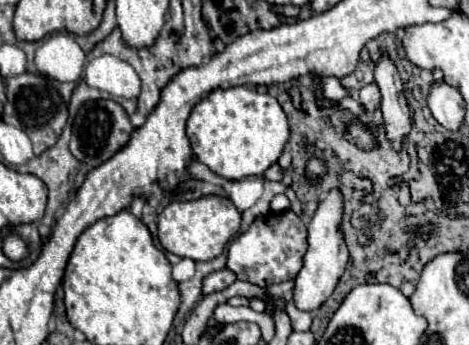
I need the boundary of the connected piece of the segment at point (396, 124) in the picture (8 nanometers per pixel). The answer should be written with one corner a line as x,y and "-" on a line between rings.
382,54
382,60
376,66
374,80
376,80
376,86
380,88
380,96
382,96
380,110
384,116
386,138
390,140
390,144
396,152
402,152
404,138
408,136
408,132
412,128
412,116
410,116
410,108
404,98
404,88
402,88
402,80
398,76
398,70
386,54

